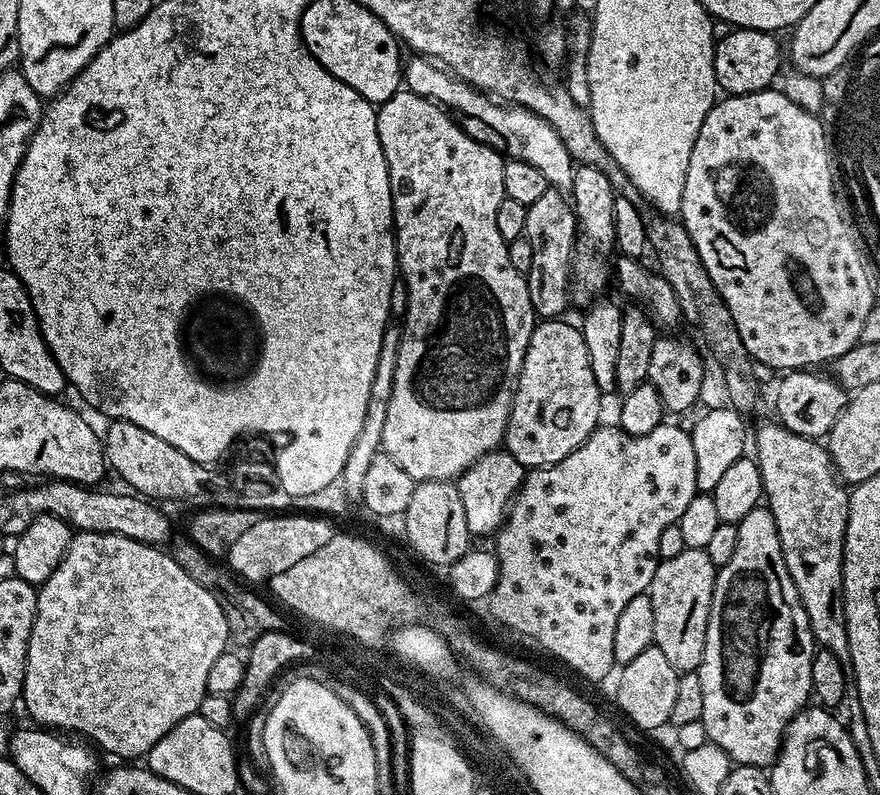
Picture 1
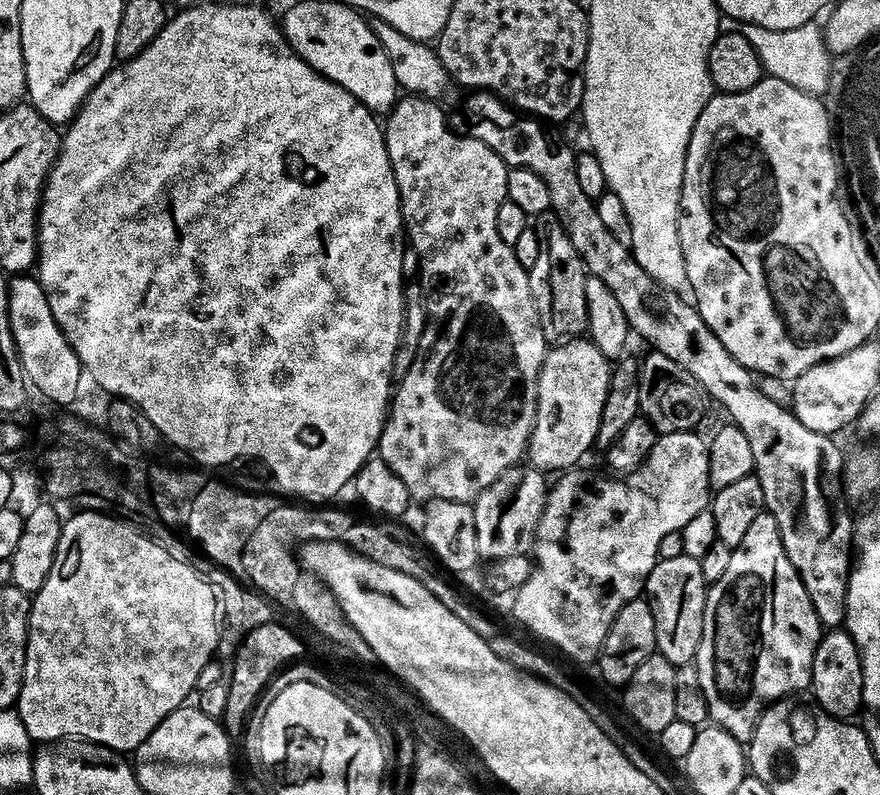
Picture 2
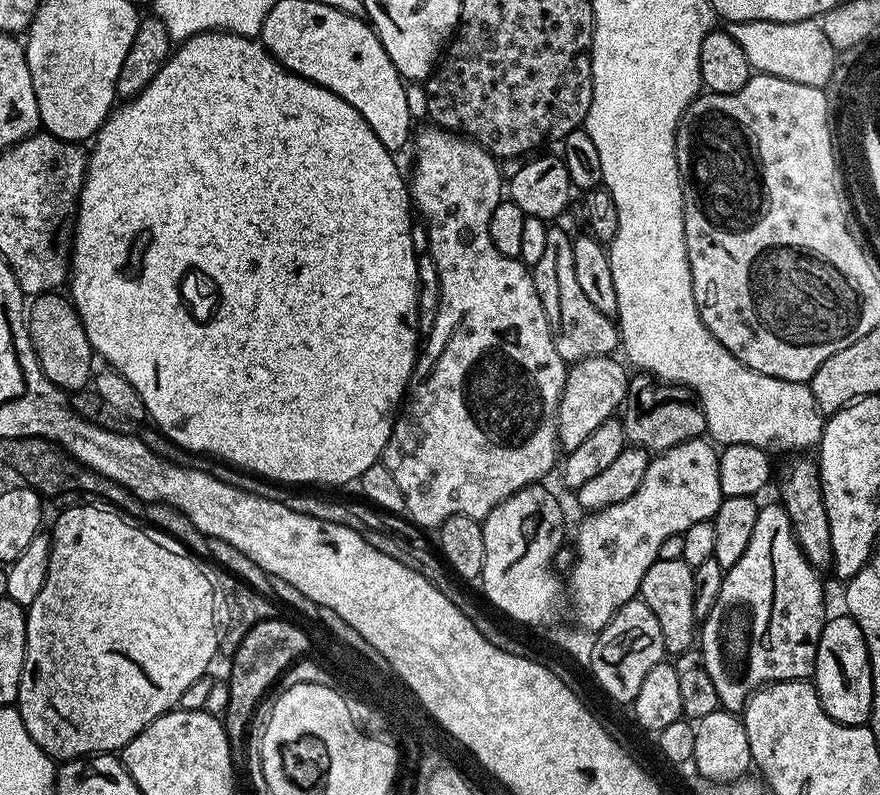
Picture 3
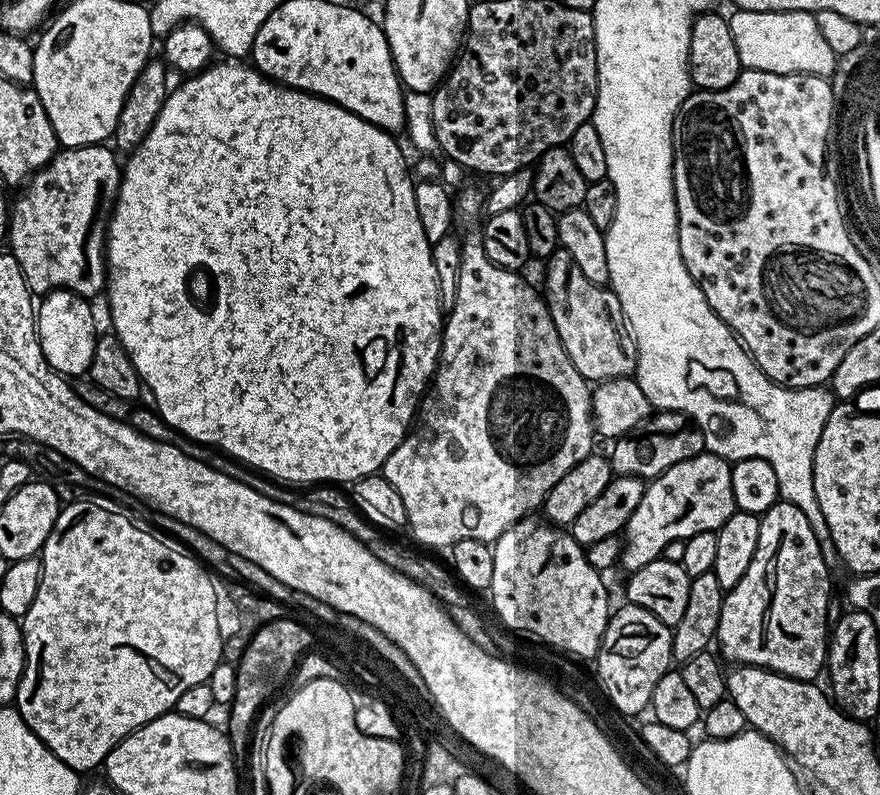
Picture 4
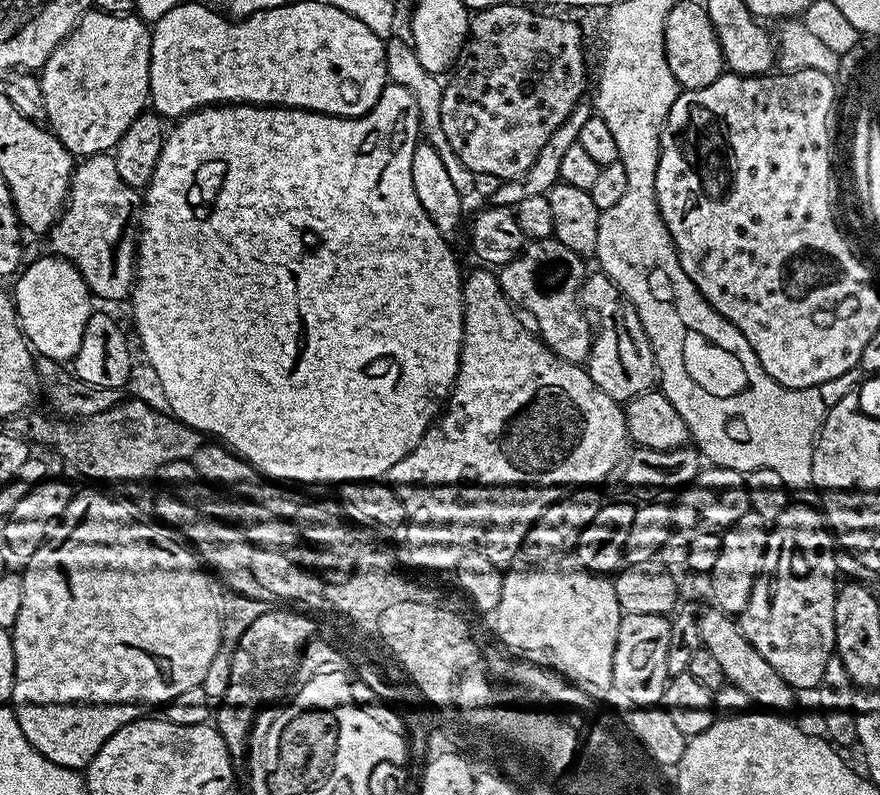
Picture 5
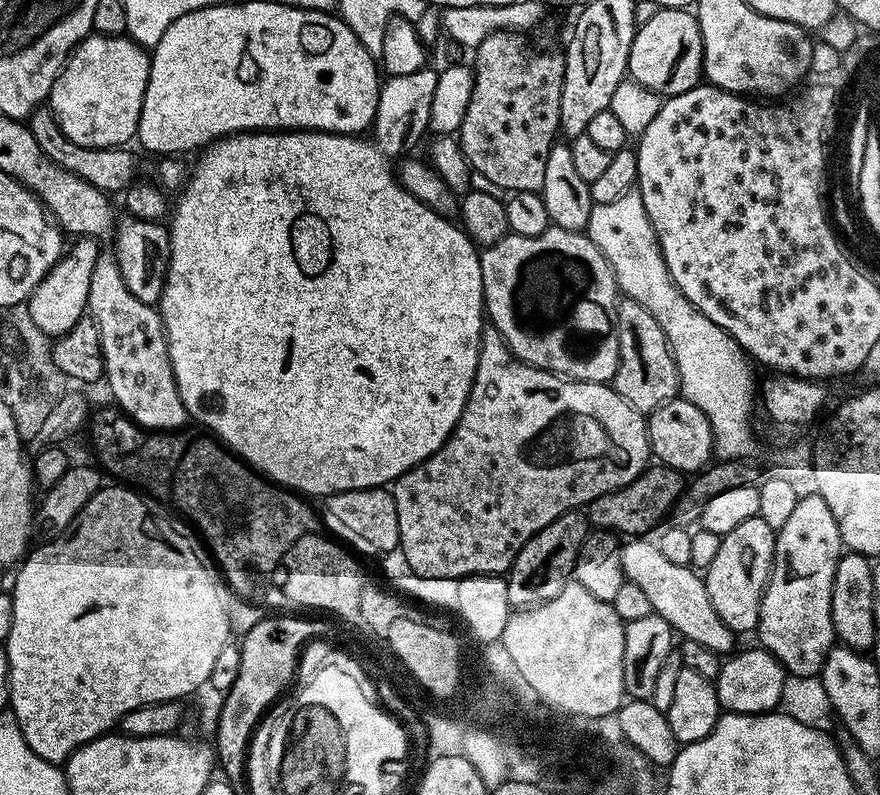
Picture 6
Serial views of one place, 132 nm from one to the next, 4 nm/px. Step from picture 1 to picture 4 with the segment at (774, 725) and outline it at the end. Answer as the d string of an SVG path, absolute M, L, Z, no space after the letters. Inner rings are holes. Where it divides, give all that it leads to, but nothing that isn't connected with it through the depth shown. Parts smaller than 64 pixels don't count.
M779 499L770 510L763 512L758 530L758 550L754 550L754 558L750 558L750 567L746 574L742 574L742 582L724 594L722 618L718 618L715 638L719 655L725 661L733 660L731 663L736 666L753 664L755 668L768 668L779 676L815 681L816 675L825 671L830 639L828 603L832 600L832 580L828 577L826 561L818 539L814 538L813 527L797 506Z

